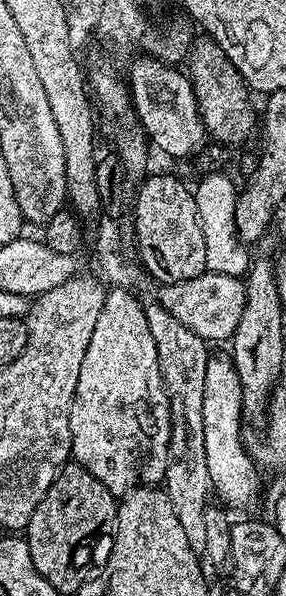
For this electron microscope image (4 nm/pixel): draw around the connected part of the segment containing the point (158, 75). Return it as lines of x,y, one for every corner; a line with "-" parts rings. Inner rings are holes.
138,57
131,63
128,75
129,79
126,81
133,111
136,114
139,126
155,150
158,148
164,154
180,159
190,156
201,147
203,142
205,143
207,131
197,111
197,101
194,97
192,83
185,72
181,70
178,72
152,57

